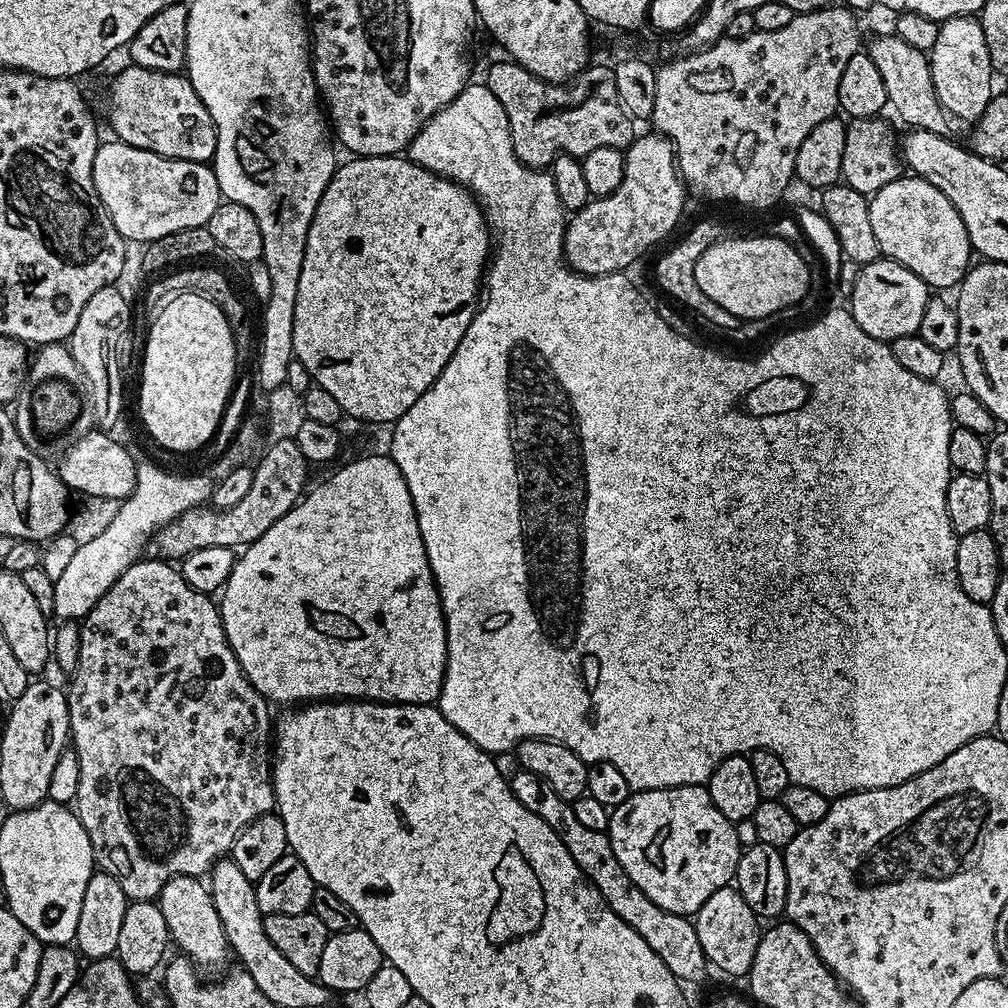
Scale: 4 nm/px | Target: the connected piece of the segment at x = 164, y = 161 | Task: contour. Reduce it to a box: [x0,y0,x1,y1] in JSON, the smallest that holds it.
[92,140,223,244]

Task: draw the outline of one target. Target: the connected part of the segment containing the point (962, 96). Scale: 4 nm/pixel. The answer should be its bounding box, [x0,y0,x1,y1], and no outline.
[927,15,994,122]

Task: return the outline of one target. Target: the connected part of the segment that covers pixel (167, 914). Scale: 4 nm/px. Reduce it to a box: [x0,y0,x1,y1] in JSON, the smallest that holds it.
[158,876,230,968]

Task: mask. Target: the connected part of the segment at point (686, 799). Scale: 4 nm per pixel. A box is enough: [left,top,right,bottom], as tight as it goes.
[607,784,742,917]

